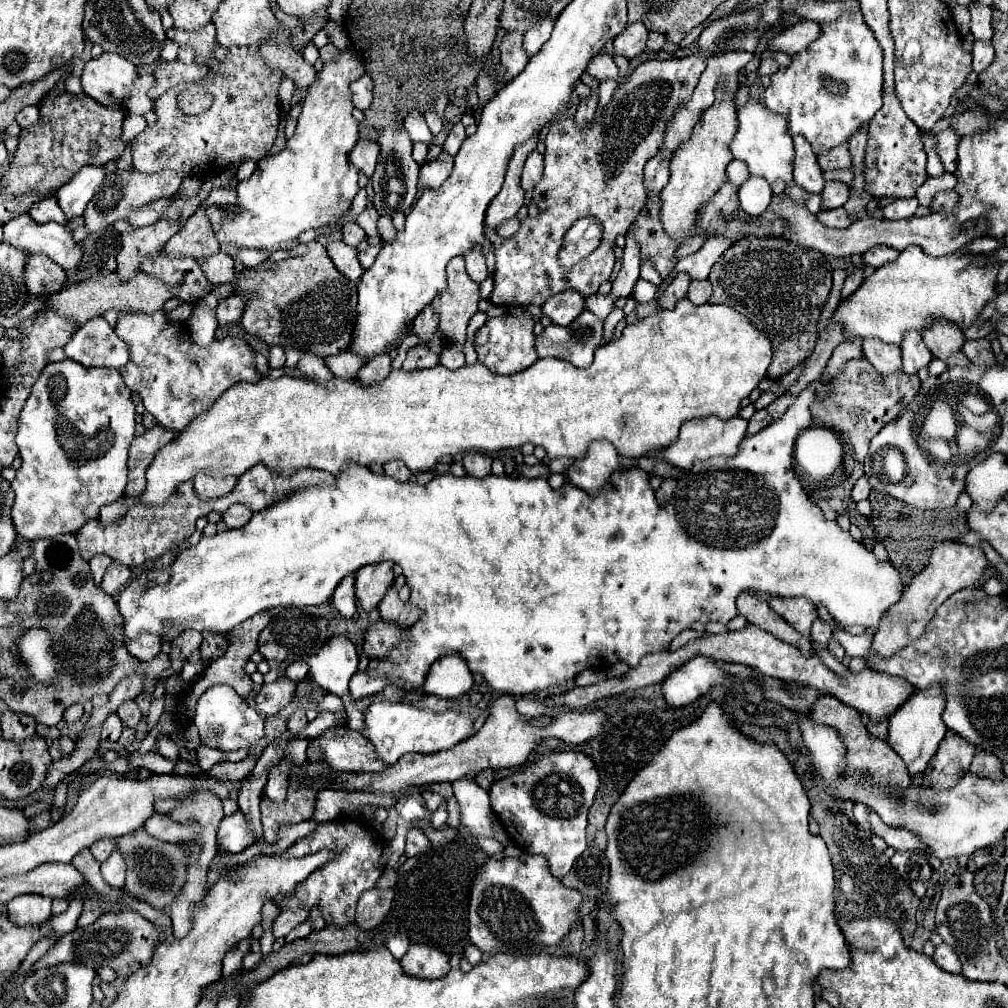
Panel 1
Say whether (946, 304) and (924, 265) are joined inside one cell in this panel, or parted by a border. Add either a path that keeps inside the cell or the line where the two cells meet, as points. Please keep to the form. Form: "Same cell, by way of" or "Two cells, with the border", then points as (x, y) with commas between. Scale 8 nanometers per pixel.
Same cell, by way of (933, 288)

